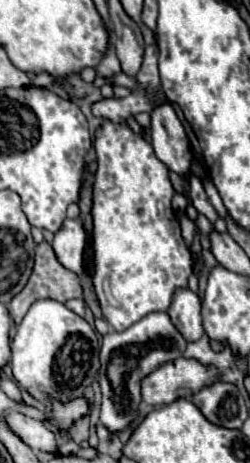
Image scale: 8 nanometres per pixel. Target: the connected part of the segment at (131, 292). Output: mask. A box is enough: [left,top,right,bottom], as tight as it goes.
[92,120,192,332]

